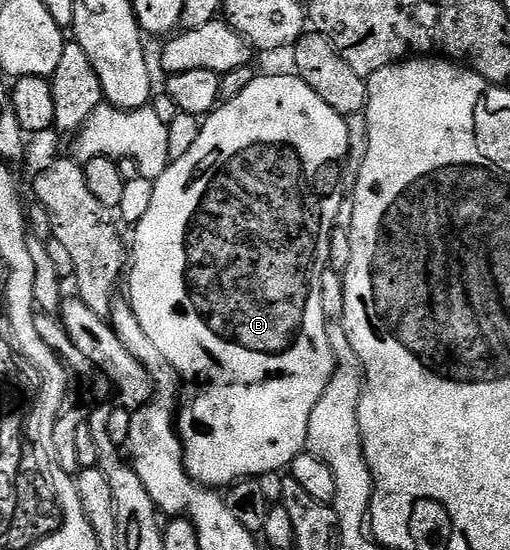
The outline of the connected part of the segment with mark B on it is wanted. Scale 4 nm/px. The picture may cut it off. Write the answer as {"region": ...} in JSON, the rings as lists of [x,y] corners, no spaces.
{"region":[[[261,74],[232,100],[221,102],[216,110],[201,122],[198,141],[194,141],[193,147],[190,148],[190,153],[185,153],[182,157],[171,160],[166,170],[162,173],[162,177],[154,180],[154,198],[150,201],[150,209],[146,209],[146,217],[142,217],[142,221],[134,224],[136,236],[133,237],[132,243],[130,239],[130,270],[126,275],[126,283],[128,279],[126,298],[132,304],[134,313],[138,317],[138,325],[142,325],[142,330],[146,333],[146,337],[154,343],[158,353],[162,353],[162,357],[166,357],[166,361],[172,367],[173,372],[177,376],[181,375],[188,382],[188,391],[192,396],[189,397],[188,404],[184,408],[181,406],[178,411],[179,439],[183,443],[184,465],[189,477],[208,488],[224,489],[233,483],[240,482],[242,479],[259,477],[271,471],[283,472],[294,461],[294,457],[302,454],[308,443],[310,417],[316,406],[320,404],[320,398],[329,390],[328,378],[332,375],[332,343],[328,340],[330,323],[329,320],[324,318],[322,313],[322,281],[326,278],[326,272],[329,270],[327,247],[330,245],[331,231],[338,225],[339,219],[336,218],[340,215],[339,191],[342,189],[341,179],[347,158],[348,139],[345,116],[338,114],[334,109],[330,109],[330,105],[326,105],[326,101],[322,101],[322,97],[318,97],[318,93],[314,93],[314,89],[310,89],[310,85],[306,85],[295,74],[264,76]]]}

